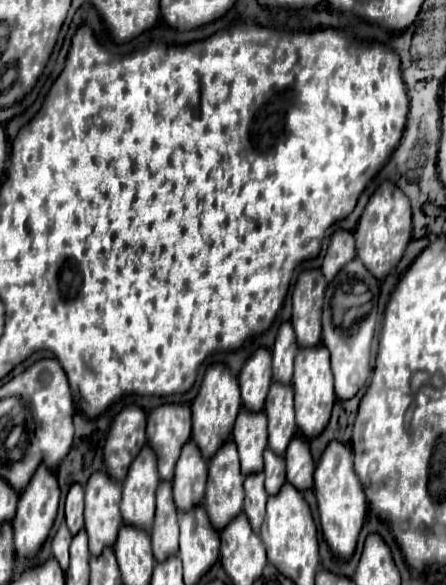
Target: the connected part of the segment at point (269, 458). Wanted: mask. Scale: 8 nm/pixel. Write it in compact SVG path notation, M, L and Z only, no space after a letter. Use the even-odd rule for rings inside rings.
M272 449L264 451L264 475L266 475L268 495L278 493L278 489L286 481L286 463L284 463L284 457L276 455Z

